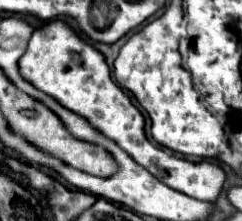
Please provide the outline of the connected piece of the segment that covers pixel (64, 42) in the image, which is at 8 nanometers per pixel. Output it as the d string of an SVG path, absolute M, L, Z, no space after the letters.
M50 21L46 25L34 29L34 33L32 33L32 37L28 41L28 49L18 61L18 71L20 71L24 81L34 85L38 91L50 95L52 99L56 99L62 107L66 107L66 109L74 111L76 115L84 117L96 131L100 131L108 139L116 141L116 145L122 147L136 163L140 163L140 167L144 167L148 173L152 173L158 181L166 183L174 191L180 191L180 193L190 195L190 197L200 199L200 201L214 201L220 195L222 185L224 185L224 177L226 177L224 171L218 165L212 165L212 163L206 163L206 161L192 163L192 161L174 157L174 153L150 143L146 139L146 135L144 135L144 117L142 117L140 109L134 107L132 99L120 87L116 87L116 83L110 79L110 69L108 69L108 65L104 61L104 55L100 51L96 51L94 47L90 47L86 41L82 41L78 37L78 33L72 27L68 27L66 23Z

